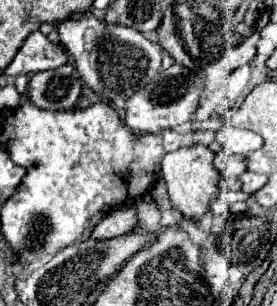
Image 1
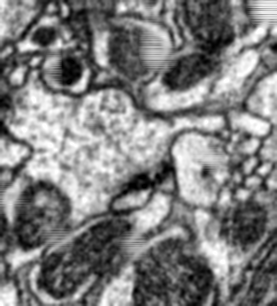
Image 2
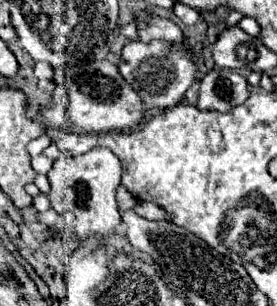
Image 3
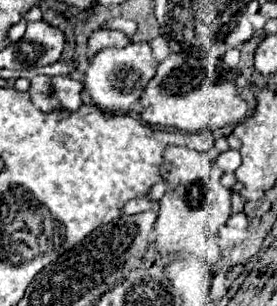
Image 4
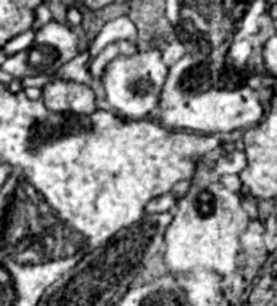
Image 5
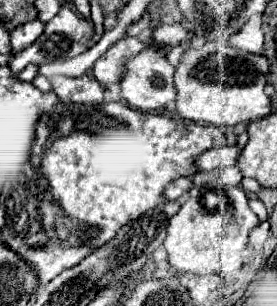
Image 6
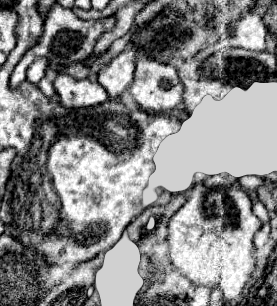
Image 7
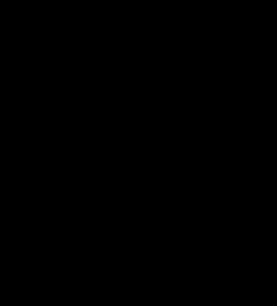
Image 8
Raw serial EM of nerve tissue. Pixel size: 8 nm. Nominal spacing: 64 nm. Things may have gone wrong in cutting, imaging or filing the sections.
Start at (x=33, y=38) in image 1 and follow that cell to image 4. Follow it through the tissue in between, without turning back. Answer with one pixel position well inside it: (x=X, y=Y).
(x=42, y=46)

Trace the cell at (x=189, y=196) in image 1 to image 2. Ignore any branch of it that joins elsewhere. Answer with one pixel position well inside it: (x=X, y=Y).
(x=202, y=165)

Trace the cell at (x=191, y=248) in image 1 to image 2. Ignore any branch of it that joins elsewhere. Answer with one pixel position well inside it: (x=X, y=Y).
(x=164, y=282)

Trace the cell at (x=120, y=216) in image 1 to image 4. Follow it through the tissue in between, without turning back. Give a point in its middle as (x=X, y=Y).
(x=141, y=204)

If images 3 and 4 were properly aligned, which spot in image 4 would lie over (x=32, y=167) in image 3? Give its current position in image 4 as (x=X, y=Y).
(x=240, y=163)

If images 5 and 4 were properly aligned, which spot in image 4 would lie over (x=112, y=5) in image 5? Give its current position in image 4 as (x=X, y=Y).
(x=107, y=0)

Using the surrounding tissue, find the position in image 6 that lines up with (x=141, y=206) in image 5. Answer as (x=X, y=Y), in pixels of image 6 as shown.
(x=144, y=199)

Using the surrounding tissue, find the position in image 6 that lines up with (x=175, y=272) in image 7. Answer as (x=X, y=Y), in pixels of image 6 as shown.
(x=175, y=272)

